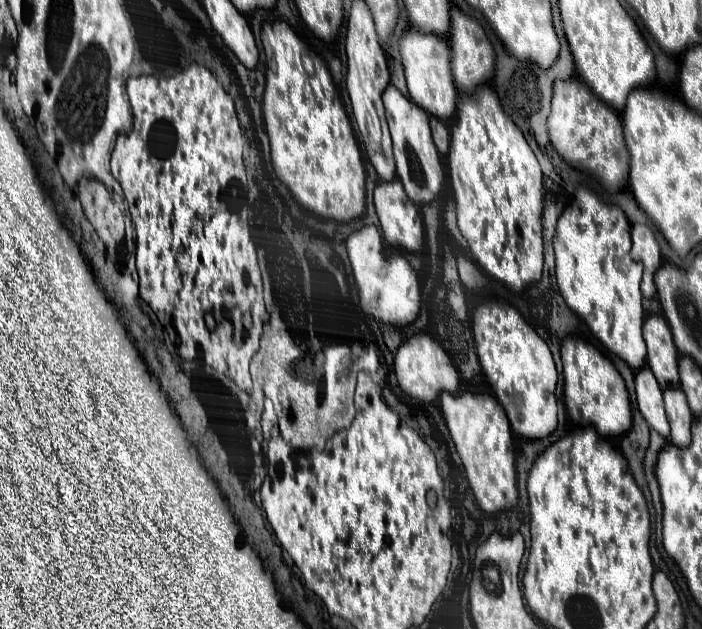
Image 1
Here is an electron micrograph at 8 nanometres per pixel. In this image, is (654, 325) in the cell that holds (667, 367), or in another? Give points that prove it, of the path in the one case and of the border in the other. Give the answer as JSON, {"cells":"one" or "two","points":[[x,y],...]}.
{"cells":"one","points":[[669,341]]}

